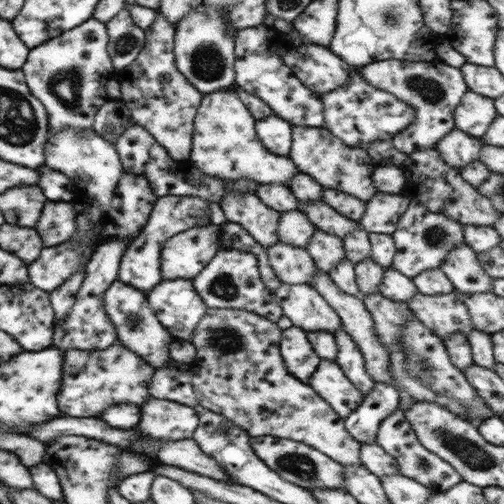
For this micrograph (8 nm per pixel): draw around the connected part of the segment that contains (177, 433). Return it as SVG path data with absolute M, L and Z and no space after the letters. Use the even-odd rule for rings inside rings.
M150 396L144 404L141 404L140 423L136 426L136 430L144 438L166 442L190 439L198 424L200 424L198 415L191 406Z

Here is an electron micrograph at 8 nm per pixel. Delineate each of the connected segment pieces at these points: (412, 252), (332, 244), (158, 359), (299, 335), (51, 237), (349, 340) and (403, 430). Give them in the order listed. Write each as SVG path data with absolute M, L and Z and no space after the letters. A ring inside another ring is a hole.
M415 200L409 202L408 209L400 217L391 237L395 242L395 252L390 267L410 279L414 279L420 272L440 269L448 251L465 243L462 224L446 216L430 213L424 205Z
M318 228L310 237L305 249L314 259L317 269L324 274L330 274L330 270L334 270L338 261L345 257L342 239Z
M119 278L103 294L103 305L117 329L120 344L138 353L138 356L148 361L155 369L163 367L170 360L169 344L173 342L174 336L161 323L156 310L149 304L146 293L122 283Z
M294 325L283 330L279 349L289 373L308 383L321 358L314 352L307 331Z
M48 201L35 229L40 235L44 246L51 247L66 243L76 232L78 219L73 202Z
M337 328L335 336L337 355L335 363L342 369L346 378L366 397L372 392L375 383L366 372L365 360L354 339L342 328Z
M400 408L382 420L376 433L375 443L396 459L399 474L415 480L422 486L427 486L432 492L444 492L463 481L460 473L449 462L430 452L418 440L412 425L406 421L405 412Z

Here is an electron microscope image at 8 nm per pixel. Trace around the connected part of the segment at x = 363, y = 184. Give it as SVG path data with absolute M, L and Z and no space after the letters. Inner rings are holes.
M292 127L292 146L289 160L298 168L299 173L312 176L322 188L334 188L354 196L364 202L376 194L372 174L377 164L373 164L363 149L346 147L339 138L322 127Z

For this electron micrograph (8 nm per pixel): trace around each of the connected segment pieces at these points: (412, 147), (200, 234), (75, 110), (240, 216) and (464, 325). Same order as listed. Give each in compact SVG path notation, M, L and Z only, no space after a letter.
M440 59L432 61L379 60L360 68L363 79L373 87L391 92L415 110L415 119L402 133L394 136L394 148L406 155L418 150L435 149L442 137L456 128L454 111L460 99L469 89L461 70Z
M210 222L206 226L194 226L188 231L179 232L169 238L161 252L162 279L184 278L184 280L194 280L214 258L214 255L221 250L220 244L218 244L220 227L220 225L214 225Z
M92 16L27 53L21 71L25 73L33 95L48 109L49 134L68 127L74 127L78 132L92 128L97 110L109 101L106 80L112 76L114 68L108 54L108 43L105 22Z
M226 191L226 196L219 202L220 208L227 222L242 225L267 250L280 241L277 231L280 213L263 204L254 194L248 193Z
M418 291L410 300L407 300L406 303L416 318L421 320L426 328L429 328L442 340L453 332L463 332L465 336L468 336L469 332L472 332L472 329L476 329L472 324L466 305L459 299L456 292L430 296Z

